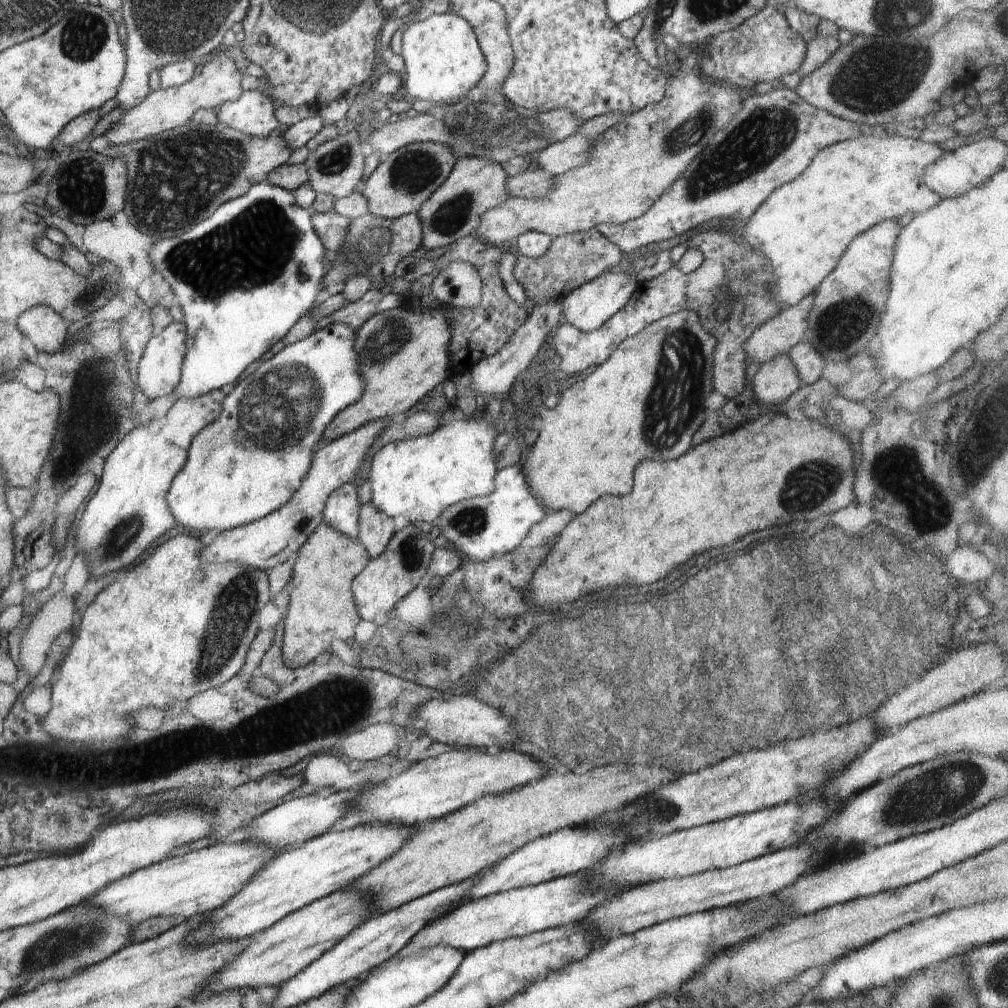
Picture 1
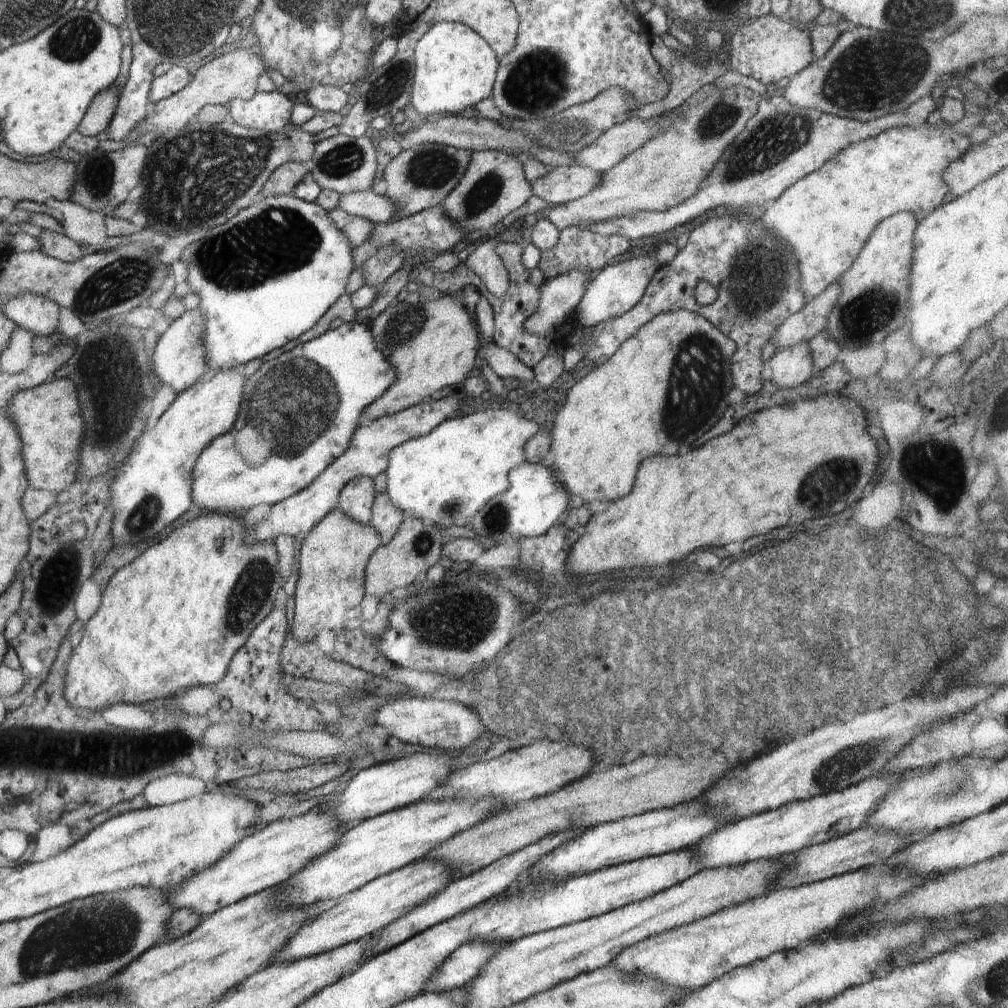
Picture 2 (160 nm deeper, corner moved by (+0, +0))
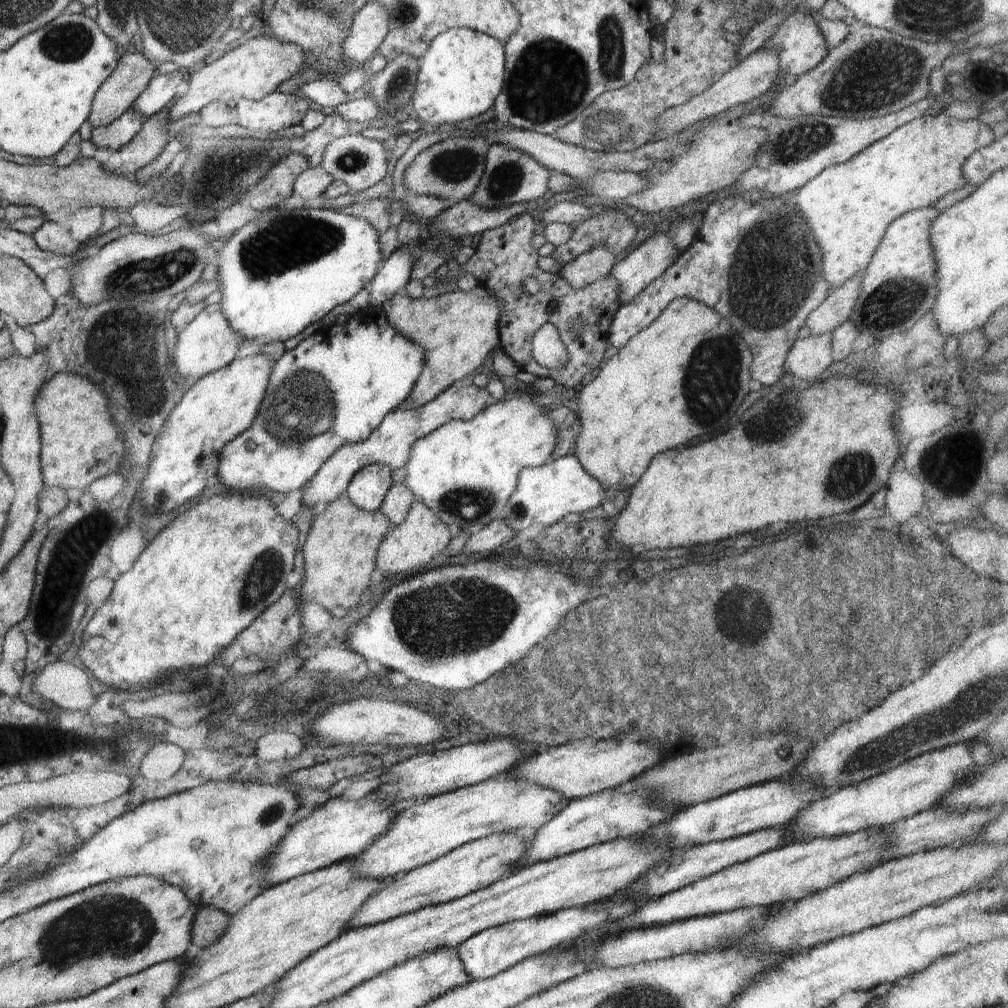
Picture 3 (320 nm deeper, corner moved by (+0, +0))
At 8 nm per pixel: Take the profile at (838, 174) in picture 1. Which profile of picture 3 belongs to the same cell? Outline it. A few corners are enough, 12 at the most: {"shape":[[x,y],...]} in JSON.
{"shape":[[946,112],[825,168],[794,202],[838,288],[890,222],[967,182],[992,144]]}

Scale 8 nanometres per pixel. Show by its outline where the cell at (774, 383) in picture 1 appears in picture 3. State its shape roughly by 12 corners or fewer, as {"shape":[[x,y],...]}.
{"shape":[[832,333],[796,340],[786,371],[816,381],[833,361]]}

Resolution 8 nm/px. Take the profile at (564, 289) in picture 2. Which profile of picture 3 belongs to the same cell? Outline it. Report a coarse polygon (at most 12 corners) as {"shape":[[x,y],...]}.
{"shape":[[596,246],[564,263],[558,273],[584,288],[611,272],[616,255]]}

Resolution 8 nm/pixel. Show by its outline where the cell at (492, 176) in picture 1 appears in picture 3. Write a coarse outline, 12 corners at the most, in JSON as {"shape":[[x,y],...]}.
{"shape":[[492,143],[471,199],[498,208],[545,197],[551,171]]}

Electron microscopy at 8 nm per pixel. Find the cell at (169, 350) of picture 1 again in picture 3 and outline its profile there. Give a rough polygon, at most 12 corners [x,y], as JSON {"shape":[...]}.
{"shape":[[220,302],[182,328],[174,364],[186,380],[234,360],[243,336]]}

